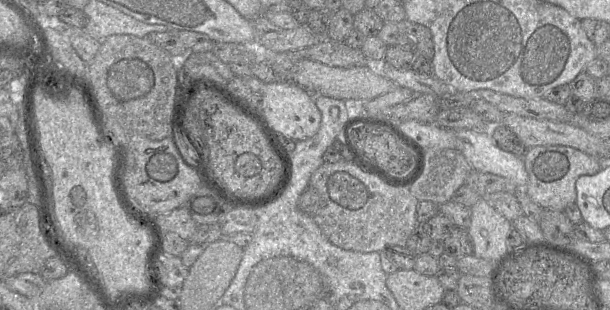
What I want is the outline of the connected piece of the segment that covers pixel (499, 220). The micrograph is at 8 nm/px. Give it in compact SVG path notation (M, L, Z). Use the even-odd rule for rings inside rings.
M483 197L470 210L471 223L467 231L472 240L473 255L494 262L508 249L507 238L512 230L512 222Z

